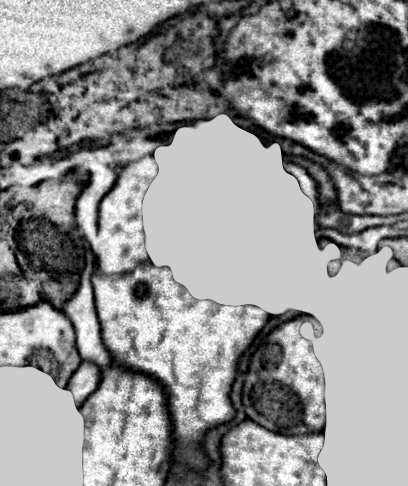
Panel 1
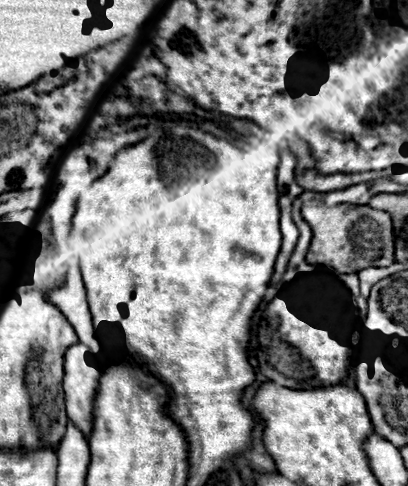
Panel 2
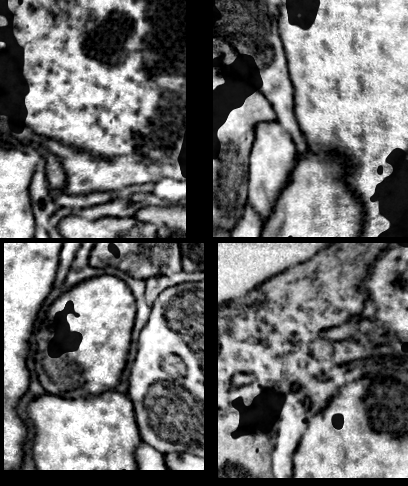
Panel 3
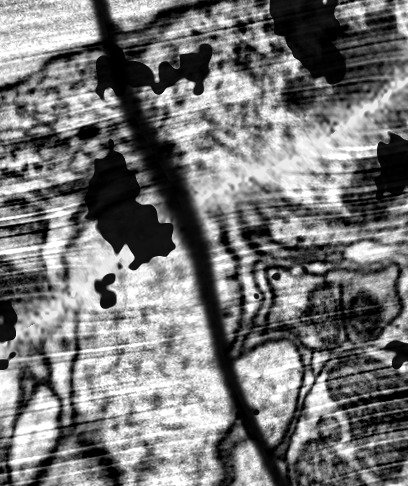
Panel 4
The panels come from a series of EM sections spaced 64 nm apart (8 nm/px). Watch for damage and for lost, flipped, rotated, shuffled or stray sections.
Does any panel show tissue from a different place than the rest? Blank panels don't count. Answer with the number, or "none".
none

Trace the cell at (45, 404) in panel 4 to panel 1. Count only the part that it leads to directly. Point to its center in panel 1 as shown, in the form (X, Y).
(86, 381)

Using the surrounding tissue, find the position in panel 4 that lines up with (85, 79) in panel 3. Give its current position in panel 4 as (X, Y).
(270, 136)

